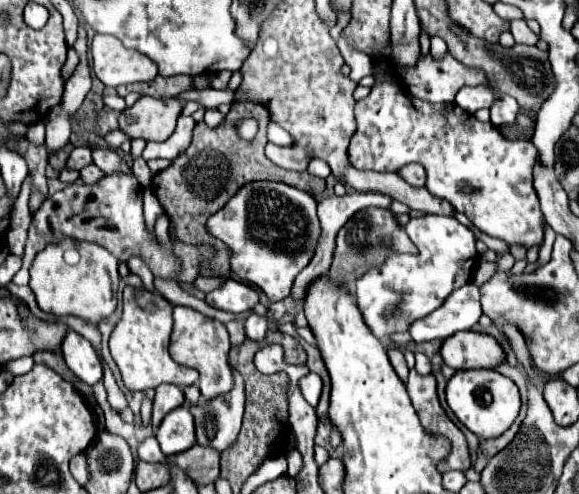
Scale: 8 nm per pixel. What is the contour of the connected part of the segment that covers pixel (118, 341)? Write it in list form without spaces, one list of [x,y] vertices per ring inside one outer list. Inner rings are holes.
[[[127,286],[123,290],[123,312],[121,320],[111,332],[109,350],[115,364],[121,370],[123,382],[129,390],[149,390],[159,384],[175,384],[179,388],[187,388],[199,380],[199,372],[193,368],[185,368],[169,358],[169,338],[173,332],[173,306],[161,296],[147,290]]]

